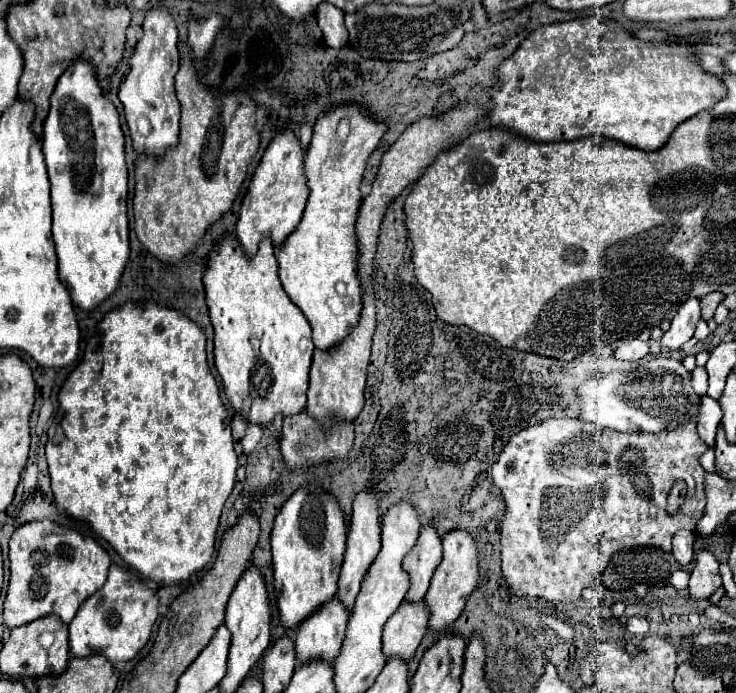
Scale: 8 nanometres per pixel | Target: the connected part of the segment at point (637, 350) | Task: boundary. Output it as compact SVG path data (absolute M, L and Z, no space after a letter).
M638 338L624 342L614 352L614 358L618 358L618 360L642 360L646 356L648 356L648 342L642 342Z

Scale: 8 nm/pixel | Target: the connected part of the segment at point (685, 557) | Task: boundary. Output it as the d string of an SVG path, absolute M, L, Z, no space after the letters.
M680 530L672 538L672 554L680 564L690 564L694 556L694 534L690 530Z

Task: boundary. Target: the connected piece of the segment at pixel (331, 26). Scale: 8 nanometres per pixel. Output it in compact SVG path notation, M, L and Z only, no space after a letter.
M322 4L318 8L318 26L324 32L324 40L330 48L344 48L348 42L348 32L344 26L344 12L332 4Z

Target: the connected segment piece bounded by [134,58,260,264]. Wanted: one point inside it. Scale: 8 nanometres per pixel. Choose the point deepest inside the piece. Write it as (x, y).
(176, 200)

